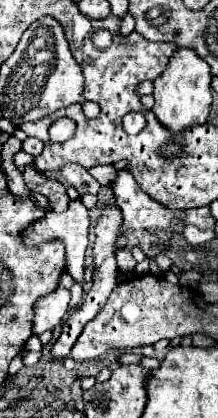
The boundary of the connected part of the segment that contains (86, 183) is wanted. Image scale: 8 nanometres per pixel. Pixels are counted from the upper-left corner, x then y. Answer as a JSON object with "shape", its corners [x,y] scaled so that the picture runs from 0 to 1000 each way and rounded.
{"shape":[[[303,392],[284,402],[284,421],[321,445],[339,445],[367,459],[367,469],[450,464],[459,455],[459,440],[413,421],[413,411],[358,392]]]}

